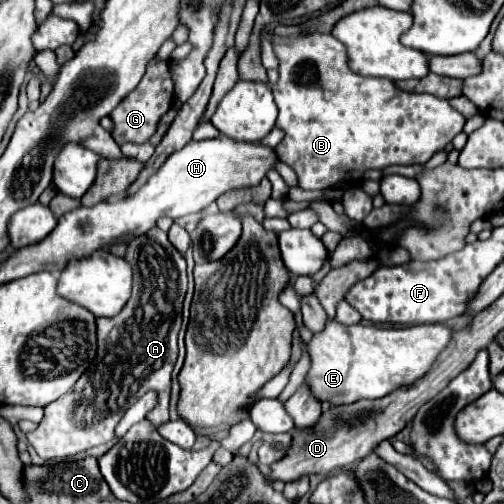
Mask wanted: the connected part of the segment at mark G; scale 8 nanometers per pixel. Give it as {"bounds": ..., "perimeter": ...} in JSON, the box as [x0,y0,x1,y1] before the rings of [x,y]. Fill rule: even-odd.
{"bounds":[110,61,174,145],"perimeter":[[[150,61],[146,75],[138,83],[138,87],[130,95],[126,95],[122,99],[122,103],[112,111],[112,115],[110,115],[110,119],[114,121],[112,137],[118,141],[118,145],[122,145],[126,141],[132,141],[132,143],[148,141],[154,135],[160,117],[170,109],[172,101],[174,101],[174,83],[170,79],[168,63],[166,61],[162,61],[162,63]]]}

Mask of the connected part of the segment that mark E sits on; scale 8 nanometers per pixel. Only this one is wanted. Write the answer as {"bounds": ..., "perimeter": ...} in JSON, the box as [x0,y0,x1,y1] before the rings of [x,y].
{"bounds":[306,319,454,405],"perimeter":[[[330,319],[322,333],[316,333],[308,345],[312,367],[306,375],[312,393],[330,405],[348,405],[358,399],[386,397],[400,387],[414,385],[434,367],[438,355],[454,335],[448,325],[414,327],[376,327],[376,325],[340,325]]]}

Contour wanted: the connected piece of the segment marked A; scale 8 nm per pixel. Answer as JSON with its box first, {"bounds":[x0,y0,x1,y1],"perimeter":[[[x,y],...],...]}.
{"bounds":[26,227,186,461],"perimeter":[[[158,227],[150,229],[146,235],[136,237],[128,243],[128,251],[124,257],[134,271],[134,287],[132,287],[132,297],[126,303],[126,307],[116,315],[116,317],[100,317],[98,319],[98,353],[96,359],[92,361],[92,365],[86,369],[86,373],[82,373],[82,377],[78,379],[78,383],[72,387],[70,393],[66,393],[66,397],[46,405],[46,415],[40,421],[40,425],[26,433],[28,443],[36,449],[36,453],[44,459],[44,461],[52,461],[52,459],[66,459],[72,455],[78,455],[82,451],[88,451],[92,447],[98,447],[102,443],[108,443],[112,439],[116,439],[116,435],[112,435],[112,431],[116,429],[118,421],[122,419],[122,415],[126,413],[126,409],[136,403],[136,399],[146,393],[148,389],[156,389],[160,395],[158,407],[154,411],[150,411],[148,419],[154,427],[164,425],[166,421],[170,421],[168,415],[168,401],[170,401],[170,379],[172,379],[172,369],[178,357],[178,347],[176,347],[176,339],[178,339],[178,331],[180,331],[180,323],[182,323],[182,301],[186,295],[186,261],[184,257],[172,247],[172,243],[168,241],[166,233],[162,233]]]}

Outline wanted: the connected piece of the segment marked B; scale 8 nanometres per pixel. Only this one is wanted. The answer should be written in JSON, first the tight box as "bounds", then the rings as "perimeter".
{"bounds":[272,33,466,191],"perimeter":[[[310,33],[308,37],[292,37],[292,41],[274,37],[272,45],[280,61],[280,79],[272,87],[274,101],[280,111],[276,127],[286,133],[274,151],[296,171],[298,187],[302,189],[324,191],[338,183],[358,185],[368,169],[384,169],[388,165],[422,165],[434,153],[446,149],[466,123],[464,115],[458,113],[446,99],[398,91],[388,79],[354,73],[348,67],[346,47],[342,47],[332,35]]]}

